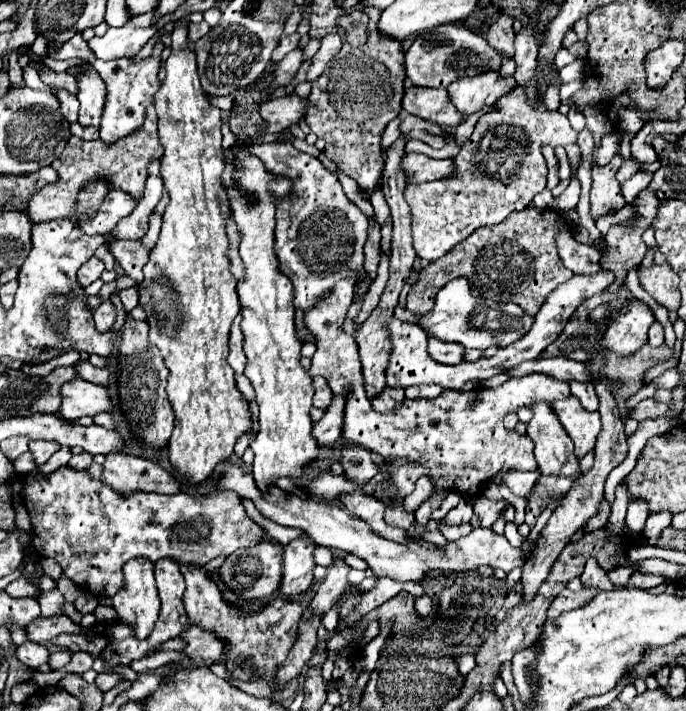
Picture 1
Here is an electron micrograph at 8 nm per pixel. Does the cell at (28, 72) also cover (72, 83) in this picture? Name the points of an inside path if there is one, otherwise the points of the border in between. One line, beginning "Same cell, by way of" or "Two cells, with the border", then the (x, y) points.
Two cells, with the border (28, 65), (36, 68), (38, 74), (40, 74), (42, 82), (44, 82), (46, 86), (49, 86), (51, 88)

